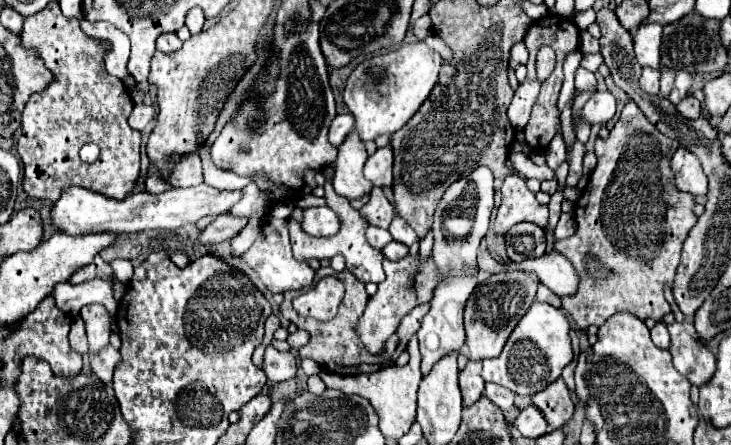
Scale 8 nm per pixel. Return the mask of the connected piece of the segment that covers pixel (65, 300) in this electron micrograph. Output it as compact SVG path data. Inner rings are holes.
M96 278L90 282L78 284L78 286L74 286L70 282L56 284L52 290L52 298L60 310L64 310L66 314L72 314L72 316L78 316L80 308L88 306L88 304L102 304L108 308L108 312L116 315L118 303L113 298L114 282L116 280Z

